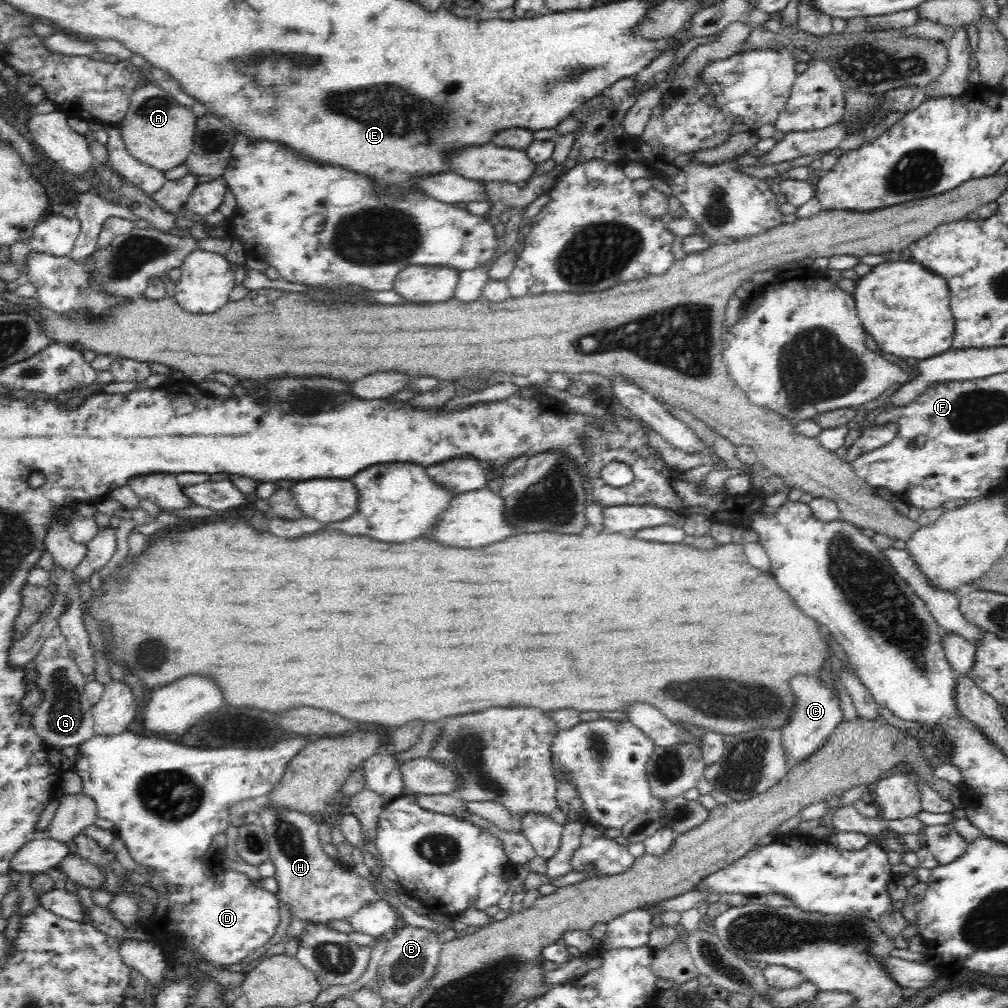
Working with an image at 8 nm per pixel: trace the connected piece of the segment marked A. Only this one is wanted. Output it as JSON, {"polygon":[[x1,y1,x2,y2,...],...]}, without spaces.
{"polygon":[[145,85,136,89,131,96,126,114,118,122,122,143,128,154,142,165,160,172,168,172,185,164,192,152,197,116,190,107,180,105,159,85]]}

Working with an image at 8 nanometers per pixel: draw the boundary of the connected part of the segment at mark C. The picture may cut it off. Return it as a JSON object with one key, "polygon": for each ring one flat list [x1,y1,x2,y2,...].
{"polygon":[[798,674,796,678,790,680,790,690,794,694,793,710,789,715,789,722,786,727,781,729,782,745,786,753,786,763,788,769,795,768,802,760,810,757,816,750,819,750,824,742,840,724,846,722,843,720,843,711,840,708,840,698,837,692,834,692,825,685,825,682]]}

